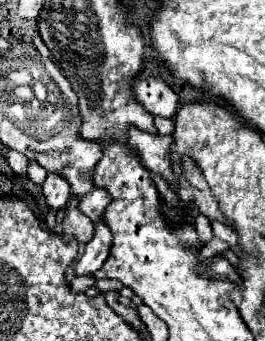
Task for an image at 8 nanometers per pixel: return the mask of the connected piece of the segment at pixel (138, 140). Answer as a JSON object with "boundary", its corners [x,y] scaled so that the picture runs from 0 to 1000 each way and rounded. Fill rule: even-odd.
{"boundary":[[[509,370],[479,381],[487,434],[532,463],[547,493],[600,504],[630,534],[653,528],[653,475],[642,463],[645,428],[660,428],[653,393],[608,399],[600,387],[547,387]]]}

